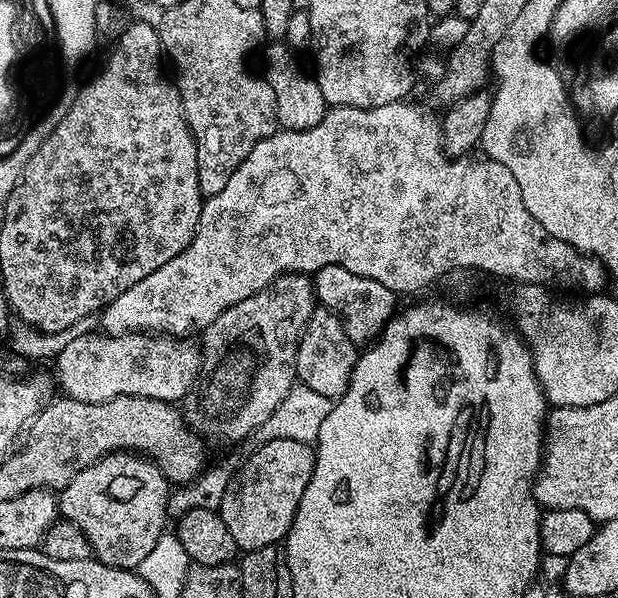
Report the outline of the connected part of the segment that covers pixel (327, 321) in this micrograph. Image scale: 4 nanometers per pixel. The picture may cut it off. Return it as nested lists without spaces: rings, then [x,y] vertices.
[[[316,306],[315,312],[299,338],[299,348],[295,358],[295,373],[298,382],[304,387],[313,389],[313,393],[321,393],[321,397],[331,400],[340,399],[347,391],[351,374],[355,368],[357,345],[349,341],[339,318],[327,307]]]

